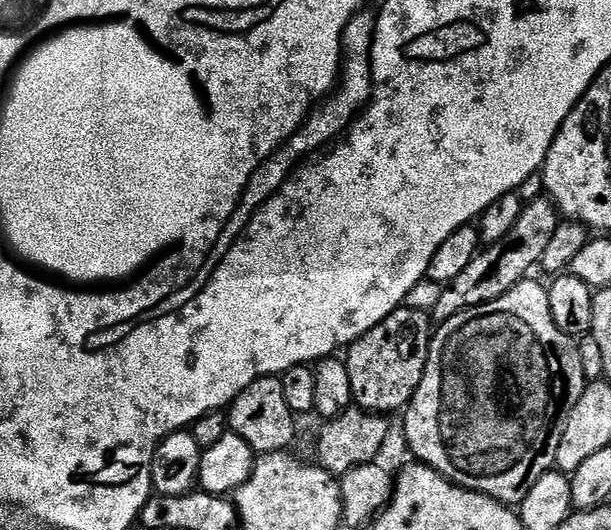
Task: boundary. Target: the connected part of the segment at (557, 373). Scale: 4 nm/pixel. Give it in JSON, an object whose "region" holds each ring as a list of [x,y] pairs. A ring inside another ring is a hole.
{"region":[[[535,278],[523,279],[510,293],[490,301],[486,305],[471,307],[460,311],[454,317],[450,317],[445,323],[439,324],[431,332],[428,341],[428,356],[426,357],[426,369],[422,373],[422,381],[409,401],[404,418],[404,439],[408,447],[413,451],[415,458],[421,463],[428,464],[452,480],[457,487],[469,487],[472,491],[482,491],[485,495],[499,500],[500,503],[518,505],[534,489],[534,481],[542,477],[547,471],[556,466],[556,454],[558,453],[558,441],[562,441],[562,429],[566,429],[566,421],[570,417],[570,409],[578,401],[578,397],[584,392],[586,380],[582,361],[580,360],[580,348],[574,342],[573,336],[562,333],[550,313],[550,297],[548,288],[542,282],[535,283]]]}

